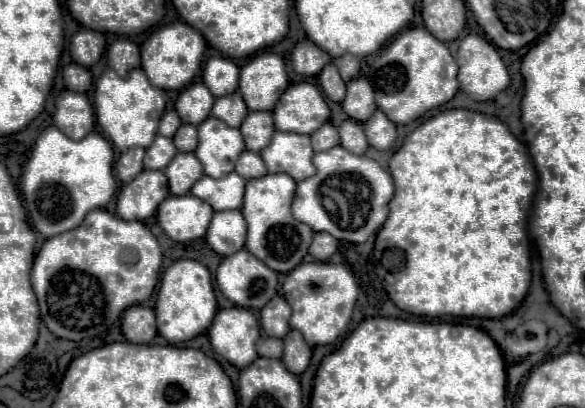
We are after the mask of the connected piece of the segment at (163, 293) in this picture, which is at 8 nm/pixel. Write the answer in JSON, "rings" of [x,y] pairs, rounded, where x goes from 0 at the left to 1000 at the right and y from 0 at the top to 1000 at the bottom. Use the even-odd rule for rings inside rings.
{"rings":[[[332,635],[297,640],[277,674],[263,762],[267,762],[267,787],[270,787],[270,816],[294,846],[321,836],[321,831],[349,816],[359,801],[359,792],[373,762],[359,664]]]}

